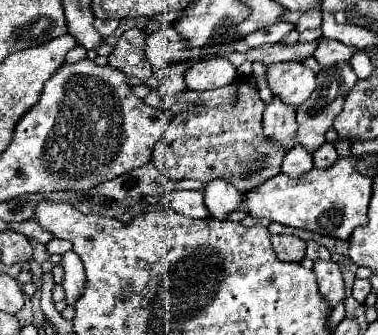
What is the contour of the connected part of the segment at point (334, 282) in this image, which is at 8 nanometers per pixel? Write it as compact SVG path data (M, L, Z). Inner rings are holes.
M317 259L313 265L313 271L317 275L319 293L327 299L327 303L331 307L335 307L339 301L345 299L345 283L343 283L343 277L341 277L337 263Z

